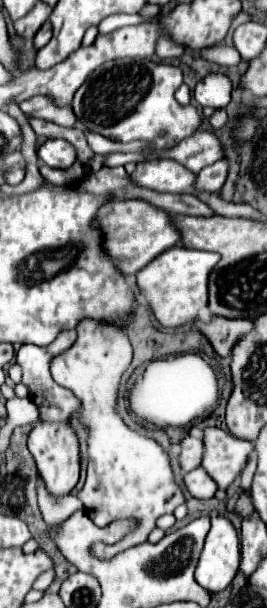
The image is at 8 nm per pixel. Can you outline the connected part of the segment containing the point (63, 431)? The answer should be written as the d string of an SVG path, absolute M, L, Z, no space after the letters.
M74 329L62 331L58 335L58 339L52 341L48 347L24 345L16 353L16 361L22 367L22 383L28 387L30 399L34 401L34 405L38 407L38 413L40 413L38 423L28 433L28 449L34 455L38 471L52 495L68 495L74 489L74 485L78 481L78 473L80 473L80 441L74 433L74 429L70 427L70 419L78 411L80 401L76 399L76 395L72 395L72 391L68 391L66 387L60 387L50 377L50 361L56 355L70 349L74 341L76 341Z

